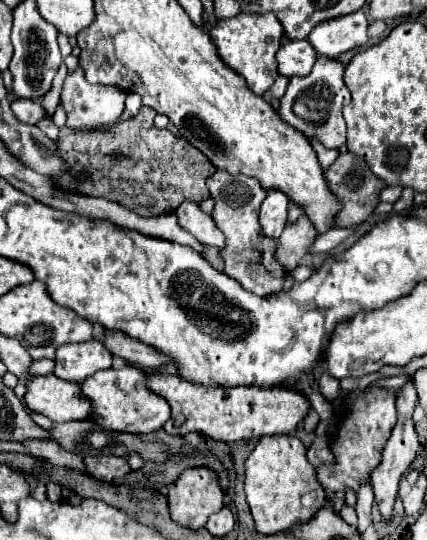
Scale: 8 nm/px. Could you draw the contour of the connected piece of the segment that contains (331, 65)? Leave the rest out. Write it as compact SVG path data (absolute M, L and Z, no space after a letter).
M318 56L312 72L308 76L292 76L284 98L280 100L278 114L292 128L300 130L304 136L316 136L326 148L340 148L346 142L346 122L342 118L344 104L350 102L350 90L344 84L344 64L340 60Z

